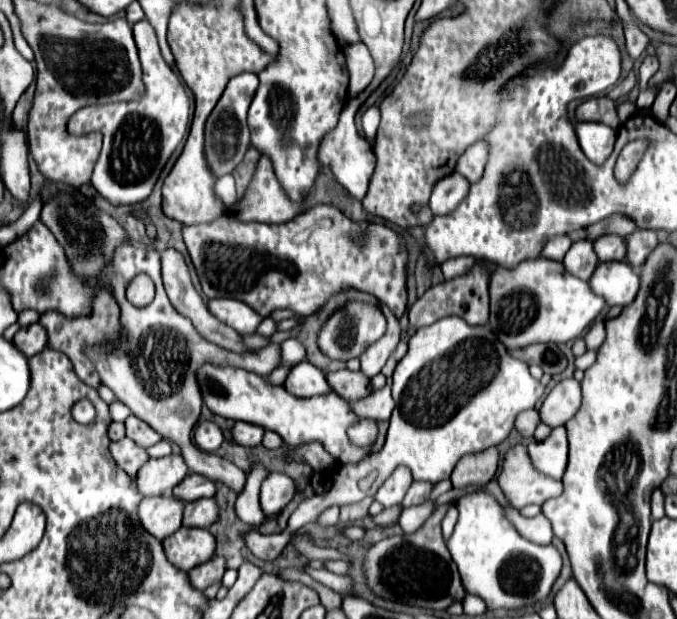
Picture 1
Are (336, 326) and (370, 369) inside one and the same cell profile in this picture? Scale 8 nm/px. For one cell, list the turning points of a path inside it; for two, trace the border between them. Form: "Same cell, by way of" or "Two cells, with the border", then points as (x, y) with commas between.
Two cells, with the border (359, 358), (373, 343), (384, 337), (384, 334), (387, 332), (387, 318), (380, 309)

